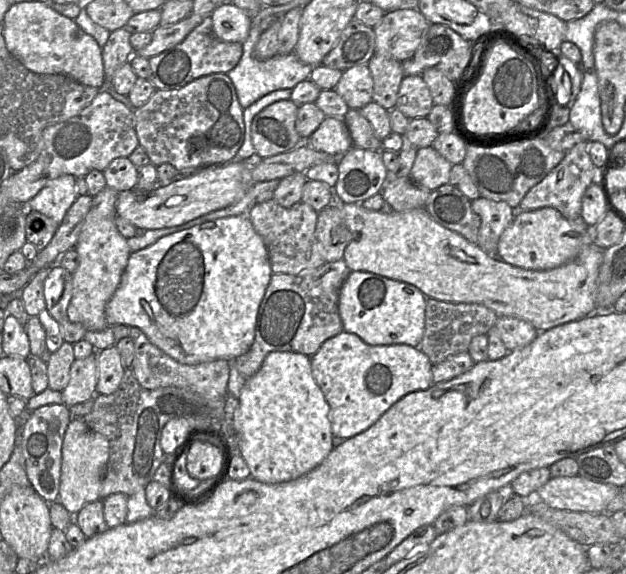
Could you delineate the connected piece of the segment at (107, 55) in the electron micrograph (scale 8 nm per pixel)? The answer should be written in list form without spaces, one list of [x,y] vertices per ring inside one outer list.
[[[125,28],[117,29],[110,36],[102,48],[102,59],[105,75],[105,88],[109,88],[116,70],[130,61],[134,50],[130,44],[131,33]]]

